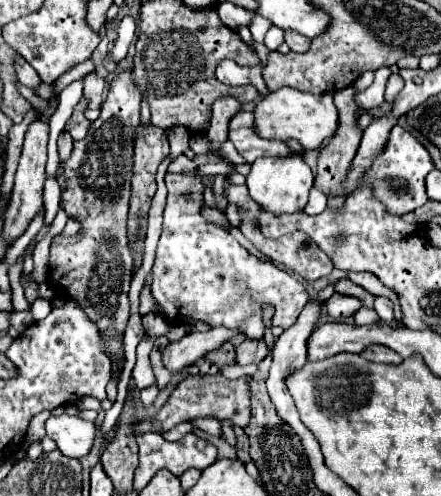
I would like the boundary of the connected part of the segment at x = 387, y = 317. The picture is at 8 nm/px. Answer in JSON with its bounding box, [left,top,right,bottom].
[375,297,395,325]

